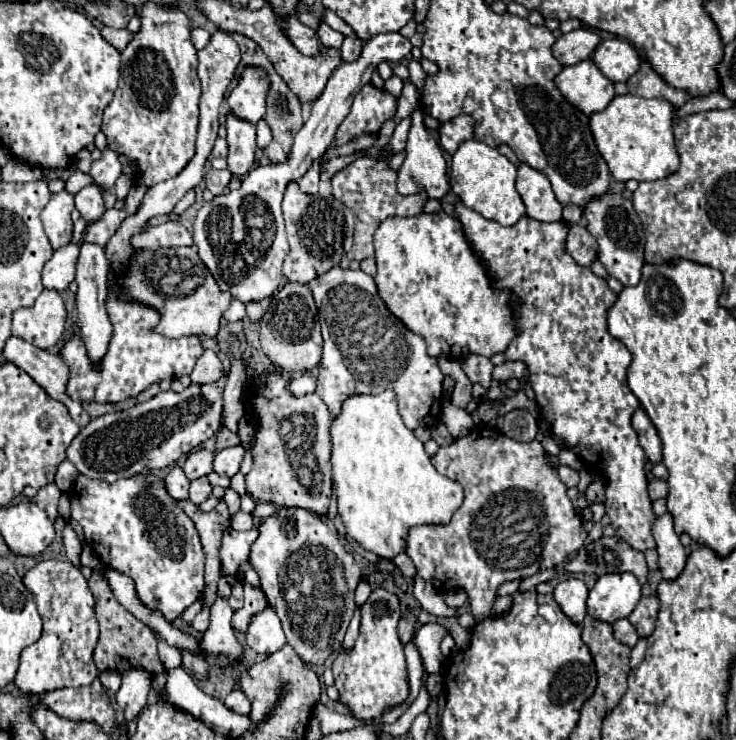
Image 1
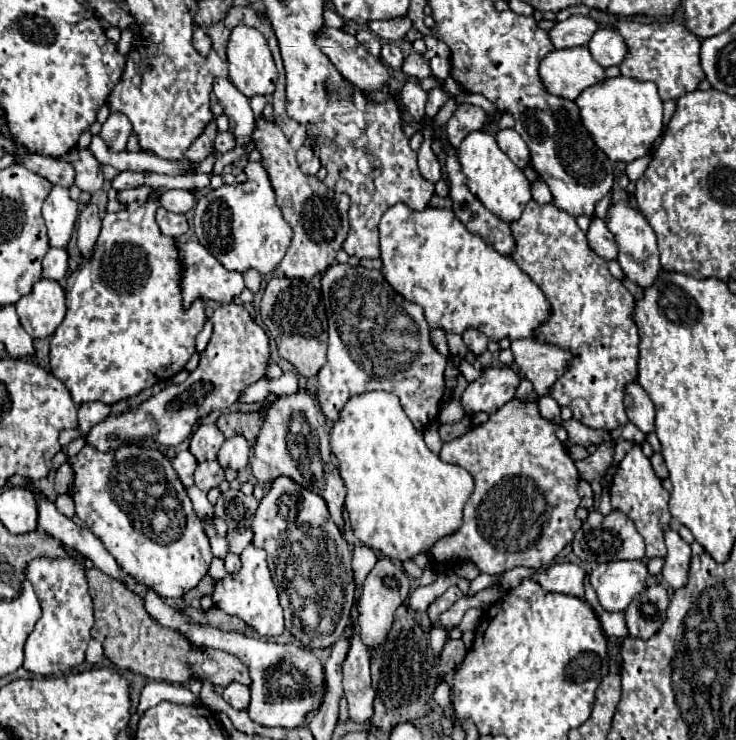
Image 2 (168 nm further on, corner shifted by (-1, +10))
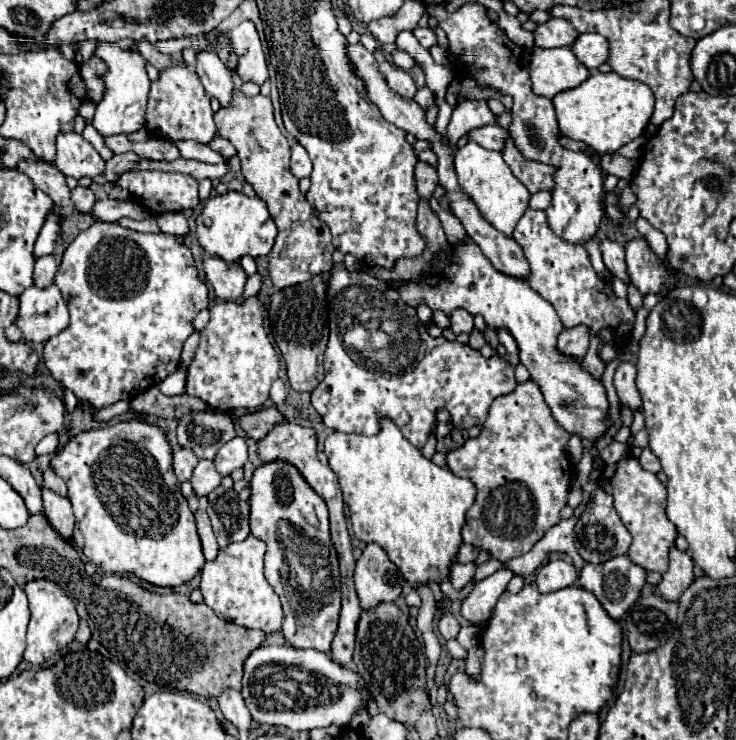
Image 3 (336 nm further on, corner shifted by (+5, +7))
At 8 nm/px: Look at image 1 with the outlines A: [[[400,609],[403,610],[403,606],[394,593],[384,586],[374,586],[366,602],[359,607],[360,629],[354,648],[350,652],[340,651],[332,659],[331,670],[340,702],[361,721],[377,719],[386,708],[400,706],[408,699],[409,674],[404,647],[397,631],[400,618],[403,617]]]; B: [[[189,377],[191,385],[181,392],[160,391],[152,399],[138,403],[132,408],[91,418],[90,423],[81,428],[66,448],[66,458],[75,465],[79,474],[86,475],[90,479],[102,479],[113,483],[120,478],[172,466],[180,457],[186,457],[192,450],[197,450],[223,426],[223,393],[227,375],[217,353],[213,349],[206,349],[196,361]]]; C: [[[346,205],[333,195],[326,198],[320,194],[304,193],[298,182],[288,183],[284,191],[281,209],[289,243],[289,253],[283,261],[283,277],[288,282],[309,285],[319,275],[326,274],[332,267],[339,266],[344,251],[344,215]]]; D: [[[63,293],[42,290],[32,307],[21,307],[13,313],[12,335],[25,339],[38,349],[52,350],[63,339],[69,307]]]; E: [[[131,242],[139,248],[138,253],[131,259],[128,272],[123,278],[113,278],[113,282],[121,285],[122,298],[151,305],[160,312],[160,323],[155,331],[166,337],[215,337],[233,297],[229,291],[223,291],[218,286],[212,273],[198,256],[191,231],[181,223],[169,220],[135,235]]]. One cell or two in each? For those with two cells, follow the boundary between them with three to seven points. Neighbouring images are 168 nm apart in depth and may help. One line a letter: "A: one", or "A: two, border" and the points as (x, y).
A: one
B: two, border (223, 371), (217, 379), (211, 382), (191, 383)
C: one
D: one
E: two, border (192, 246), (169, 246), (154, 249), (141, 248), (139, 250)

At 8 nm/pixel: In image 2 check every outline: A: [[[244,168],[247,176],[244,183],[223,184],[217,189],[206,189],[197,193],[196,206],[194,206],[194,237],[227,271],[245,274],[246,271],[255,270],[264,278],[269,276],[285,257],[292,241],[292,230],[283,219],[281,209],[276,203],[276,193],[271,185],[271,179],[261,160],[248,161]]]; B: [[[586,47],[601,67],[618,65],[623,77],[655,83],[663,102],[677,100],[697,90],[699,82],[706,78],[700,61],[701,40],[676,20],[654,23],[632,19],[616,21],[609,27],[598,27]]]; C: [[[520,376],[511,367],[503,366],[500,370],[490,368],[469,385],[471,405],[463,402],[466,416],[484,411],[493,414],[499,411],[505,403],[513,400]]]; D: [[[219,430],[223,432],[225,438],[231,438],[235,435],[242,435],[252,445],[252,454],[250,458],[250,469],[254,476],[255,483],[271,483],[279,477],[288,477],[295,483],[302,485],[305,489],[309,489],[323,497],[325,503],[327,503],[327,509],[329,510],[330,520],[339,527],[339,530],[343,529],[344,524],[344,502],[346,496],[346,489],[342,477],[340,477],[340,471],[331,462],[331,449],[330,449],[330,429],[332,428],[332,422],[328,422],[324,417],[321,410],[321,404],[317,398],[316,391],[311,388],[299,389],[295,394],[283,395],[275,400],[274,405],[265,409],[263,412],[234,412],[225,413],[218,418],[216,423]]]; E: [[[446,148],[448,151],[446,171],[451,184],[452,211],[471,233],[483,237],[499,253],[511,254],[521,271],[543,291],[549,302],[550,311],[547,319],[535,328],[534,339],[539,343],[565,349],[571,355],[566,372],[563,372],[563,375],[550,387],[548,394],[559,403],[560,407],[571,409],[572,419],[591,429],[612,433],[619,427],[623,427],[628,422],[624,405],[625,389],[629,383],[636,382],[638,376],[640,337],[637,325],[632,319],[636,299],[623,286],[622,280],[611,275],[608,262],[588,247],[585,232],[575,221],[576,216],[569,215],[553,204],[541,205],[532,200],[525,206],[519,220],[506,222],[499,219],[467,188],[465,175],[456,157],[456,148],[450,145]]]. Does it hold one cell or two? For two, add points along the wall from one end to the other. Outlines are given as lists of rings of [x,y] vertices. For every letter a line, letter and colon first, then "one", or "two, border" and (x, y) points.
A: one
B: two, border (611, 25), (621, 35), (627, 47), (626, 54), (620, 65)
C: one
D: two, border (264, 413), (263, 421), (252, 445)
E: two, border (508, 222), (513, 239), (512, 251), (509, 253)

